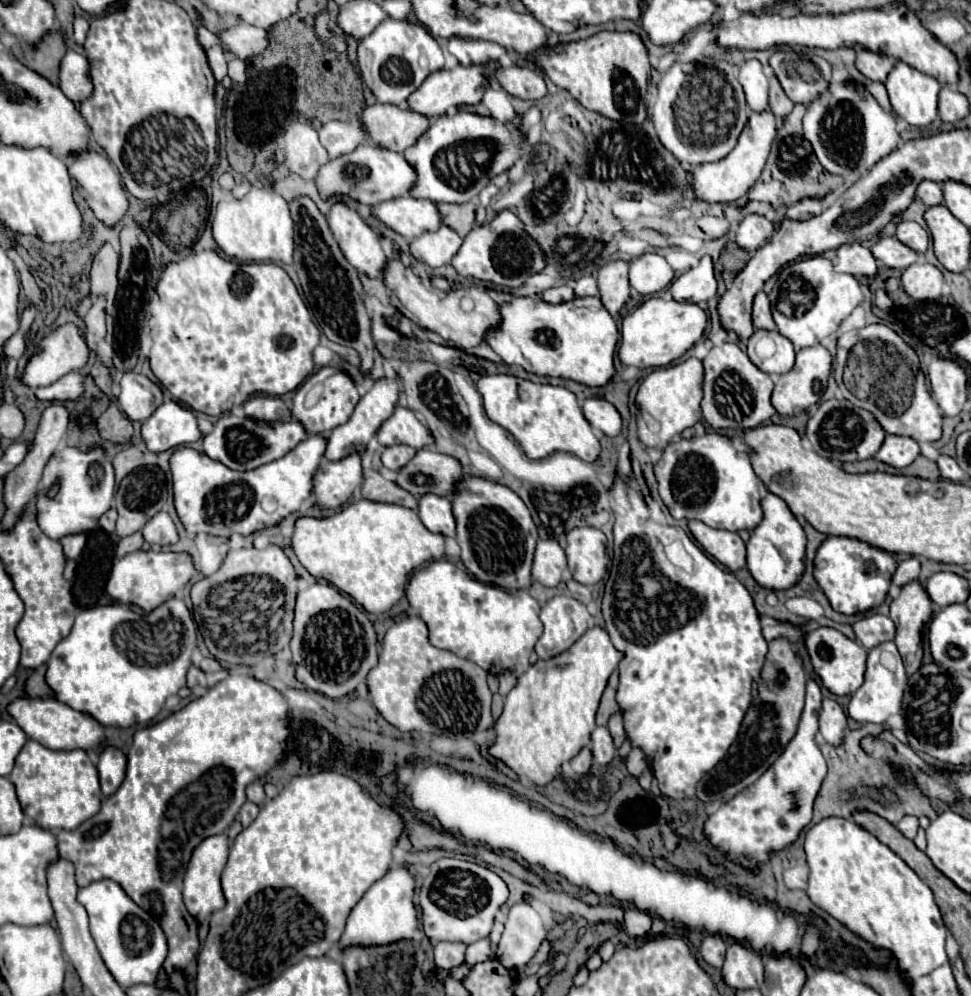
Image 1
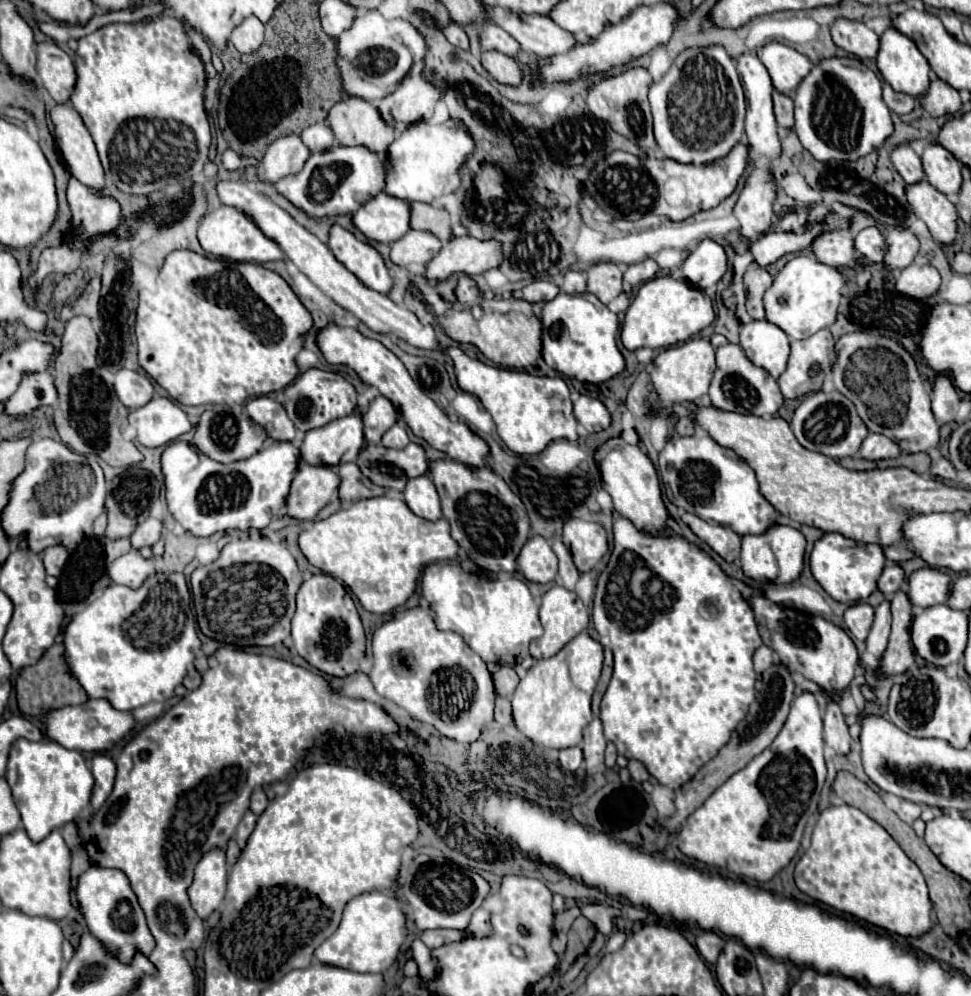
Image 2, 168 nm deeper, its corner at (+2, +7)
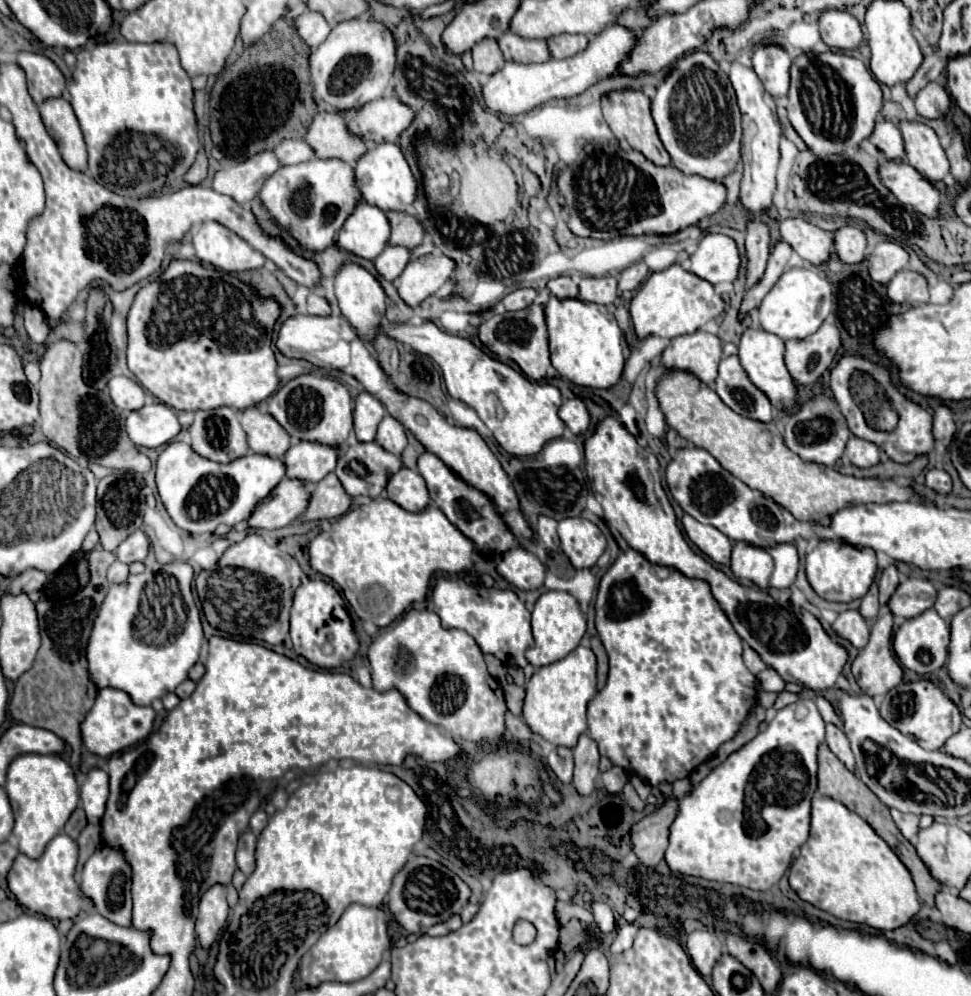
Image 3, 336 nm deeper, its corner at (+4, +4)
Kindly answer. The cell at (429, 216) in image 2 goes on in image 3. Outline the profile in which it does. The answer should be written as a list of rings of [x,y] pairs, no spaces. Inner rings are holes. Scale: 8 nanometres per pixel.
[[[387,211],[387,219],[391,223],[389,243],[403,245],[403,247],[409,247],[409,249],[415,249],[417,245],[423,243],[425,227],[417,217],[407,215],[403,211]]]

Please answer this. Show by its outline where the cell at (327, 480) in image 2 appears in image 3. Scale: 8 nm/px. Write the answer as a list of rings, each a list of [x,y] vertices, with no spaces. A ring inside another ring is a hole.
[[[285,477],[269,495],[261,501],[249,519],[253,529],[279,529],[297,521],[305,509],[311,493],[305,481]]]

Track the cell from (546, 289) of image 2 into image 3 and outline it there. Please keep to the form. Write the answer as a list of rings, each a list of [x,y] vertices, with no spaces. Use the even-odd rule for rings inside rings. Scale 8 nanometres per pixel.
[[[517,289],[513,293],[509,293],[501,303],[505,305],[507,311],[519,311],[519,309],[525,309],[527,305],[531,305],[537,297],[537,291],[535,289]]]

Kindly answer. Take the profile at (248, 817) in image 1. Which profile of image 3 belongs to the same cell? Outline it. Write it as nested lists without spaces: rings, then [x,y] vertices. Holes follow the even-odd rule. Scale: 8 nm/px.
[[[247,829],[241,837],[239,837],[239,847],[237,847],[237,867],[249,875],[255,867],[255,843],[257,837]]]

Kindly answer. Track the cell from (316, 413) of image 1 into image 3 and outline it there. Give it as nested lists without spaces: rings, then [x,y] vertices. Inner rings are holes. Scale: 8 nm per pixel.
[[[313,373],[295,377],[287,385],[277,389],[267,401],[267,411],[297,441],[305,439],[345,447],[345,441],[353,429],[353,399],[347,387],[335,379],[319,377]]]

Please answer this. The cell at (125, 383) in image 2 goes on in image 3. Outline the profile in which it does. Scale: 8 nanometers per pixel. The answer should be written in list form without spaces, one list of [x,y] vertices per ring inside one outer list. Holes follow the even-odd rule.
[[[125,375],[109,379],[109,391],[115,407],[119,407],[121,411],[135,411],[145,403],[143,387]]]

